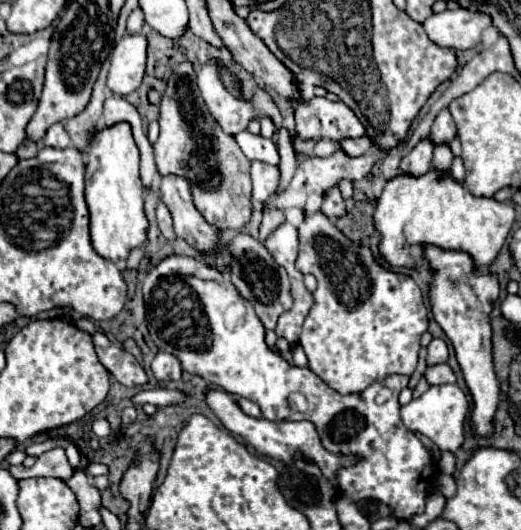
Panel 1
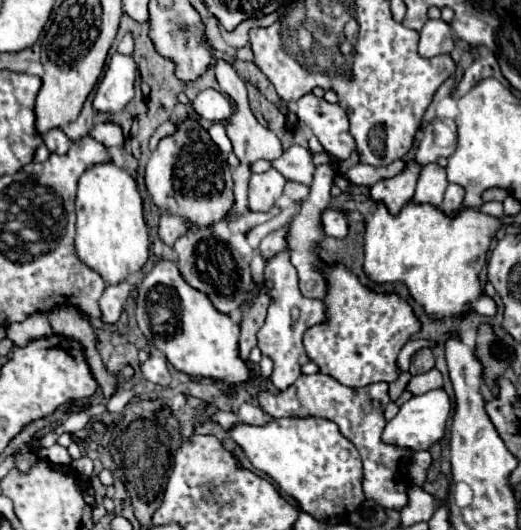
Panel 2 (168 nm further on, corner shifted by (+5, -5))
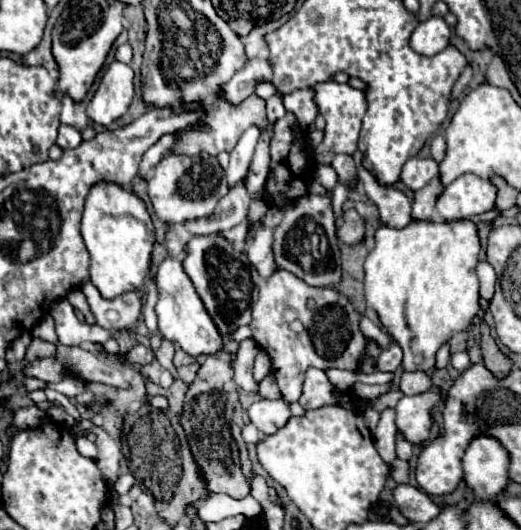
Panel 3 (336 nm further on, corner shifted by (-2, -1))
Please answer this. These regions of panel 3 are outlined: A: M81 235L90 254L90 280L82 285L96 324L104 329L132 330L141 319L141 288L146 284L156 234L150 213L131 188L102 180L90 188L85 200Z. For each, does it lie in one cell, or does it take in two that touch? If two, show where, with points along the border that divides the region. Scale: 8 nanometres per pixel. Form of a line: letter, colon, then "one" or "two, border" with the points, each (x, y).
A: two, border (91, 281), (105, 298), (112, 298), (127, 290), (138, 289), (140, 291)

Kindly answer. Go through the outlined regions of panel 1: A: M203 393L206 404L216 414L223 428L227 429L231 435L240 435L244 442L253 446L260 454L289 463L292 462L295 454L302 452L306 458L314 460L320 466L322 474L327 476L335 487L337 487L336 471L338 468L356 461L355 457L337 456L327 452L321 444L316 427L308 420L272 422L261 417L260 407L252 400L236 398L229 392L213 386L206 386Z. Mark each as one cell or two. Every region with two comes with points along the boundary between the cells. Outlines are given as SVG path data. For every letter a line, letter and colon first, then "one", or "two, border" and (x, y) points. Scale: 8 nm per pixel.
A: two, border (236, 398), (237, 405), (245, 413), (253, 417), (261, 417)

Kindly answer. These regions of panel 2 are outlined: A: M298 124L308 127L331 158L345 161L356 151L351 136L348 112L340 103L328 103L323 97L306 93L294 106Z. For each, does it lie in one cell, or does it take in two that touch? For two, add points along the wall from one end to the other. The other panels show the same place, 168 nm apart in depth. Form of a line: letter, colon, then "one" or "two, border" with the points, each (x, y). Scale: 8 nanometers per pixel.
A: one

